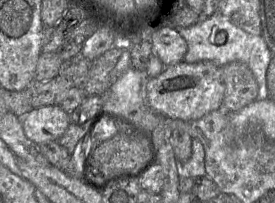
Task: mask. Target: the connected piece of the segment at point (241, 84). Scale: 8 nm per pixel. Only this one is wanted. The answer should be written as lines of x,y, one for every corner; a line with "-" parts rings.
231,62
222,67
225,85
222,109
236,112
257,100
259,85
252,70
243,62

